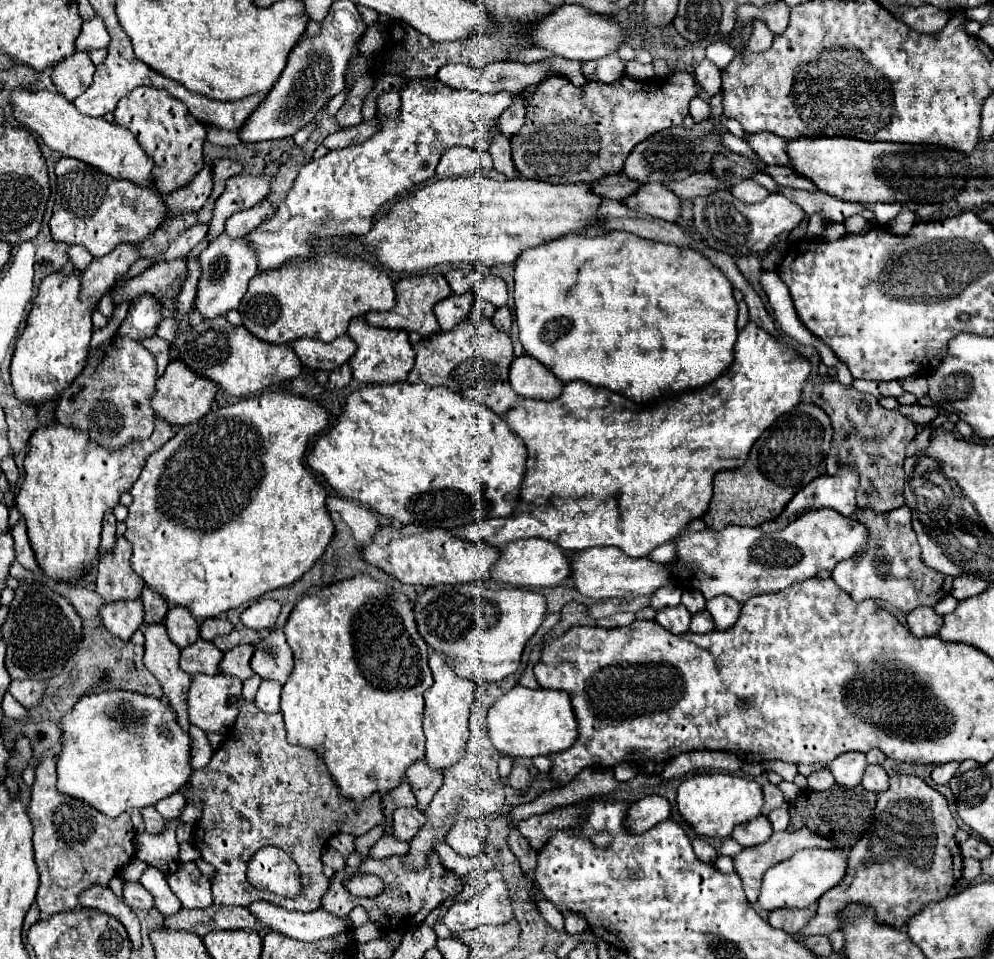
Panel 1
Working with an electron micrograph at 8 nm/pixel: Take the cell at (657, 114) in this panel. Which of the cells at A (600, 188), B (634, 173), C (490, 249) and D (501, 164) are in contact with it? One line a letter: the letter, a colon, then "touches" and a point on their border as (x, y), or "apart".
A: touches (604, 175)
B: touches (645, 139)
C: touches (555, 183)
D: touches (513, 160)

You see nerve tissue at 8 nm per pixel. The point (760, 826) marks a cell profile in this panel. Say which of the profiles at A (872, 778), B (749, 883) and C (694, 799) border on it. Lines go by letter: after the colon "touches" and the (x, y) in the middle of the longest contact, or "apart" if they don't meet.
A: apart
B: touches (760, 843)
C: touches (742, 823)

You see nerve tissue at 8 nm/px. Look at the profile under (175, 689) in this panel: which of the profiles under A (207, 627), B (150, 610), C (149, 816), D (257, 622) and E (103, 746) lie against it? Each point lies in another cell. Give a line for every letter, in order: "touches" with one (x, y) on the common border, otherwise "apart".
A: apart
B: touches (154, 623)
C: apart
D: apart
E: touches (176, 715)

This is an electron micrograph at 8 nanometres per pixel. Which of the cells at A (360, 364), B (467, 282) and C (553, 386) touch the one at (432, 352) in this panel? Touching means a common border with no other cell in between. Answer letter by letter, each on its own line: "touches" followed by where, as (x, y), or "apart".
A: touches (414, 362)
B: apart
C: touches (509, 380)

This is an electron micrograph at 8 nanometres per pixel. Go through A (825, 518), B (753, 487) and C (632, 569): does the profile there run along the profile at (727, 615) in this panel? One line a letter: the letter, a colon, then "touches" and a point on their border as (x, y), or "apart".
A: touches (727, 595)
B: apart
C: apart

